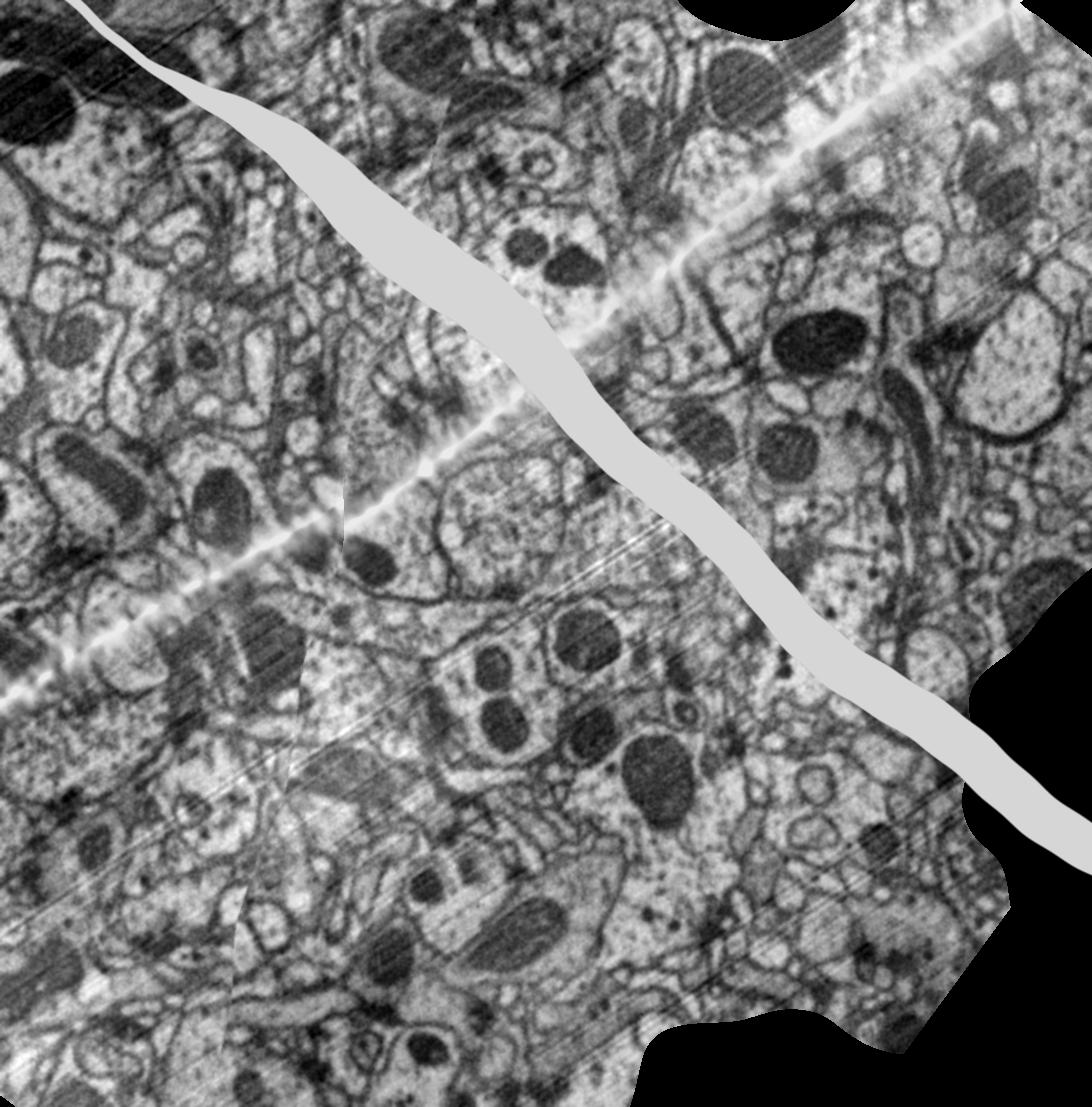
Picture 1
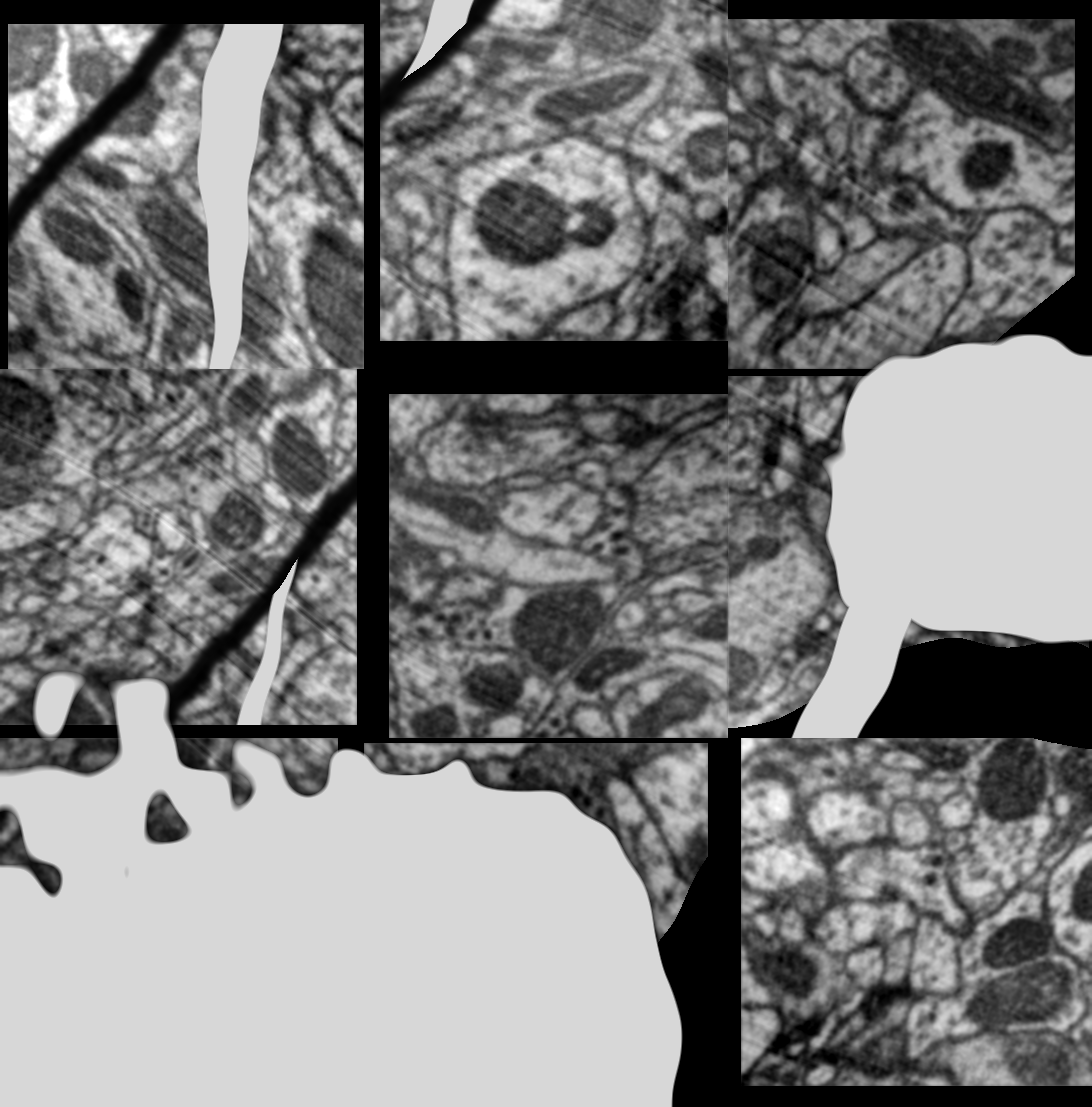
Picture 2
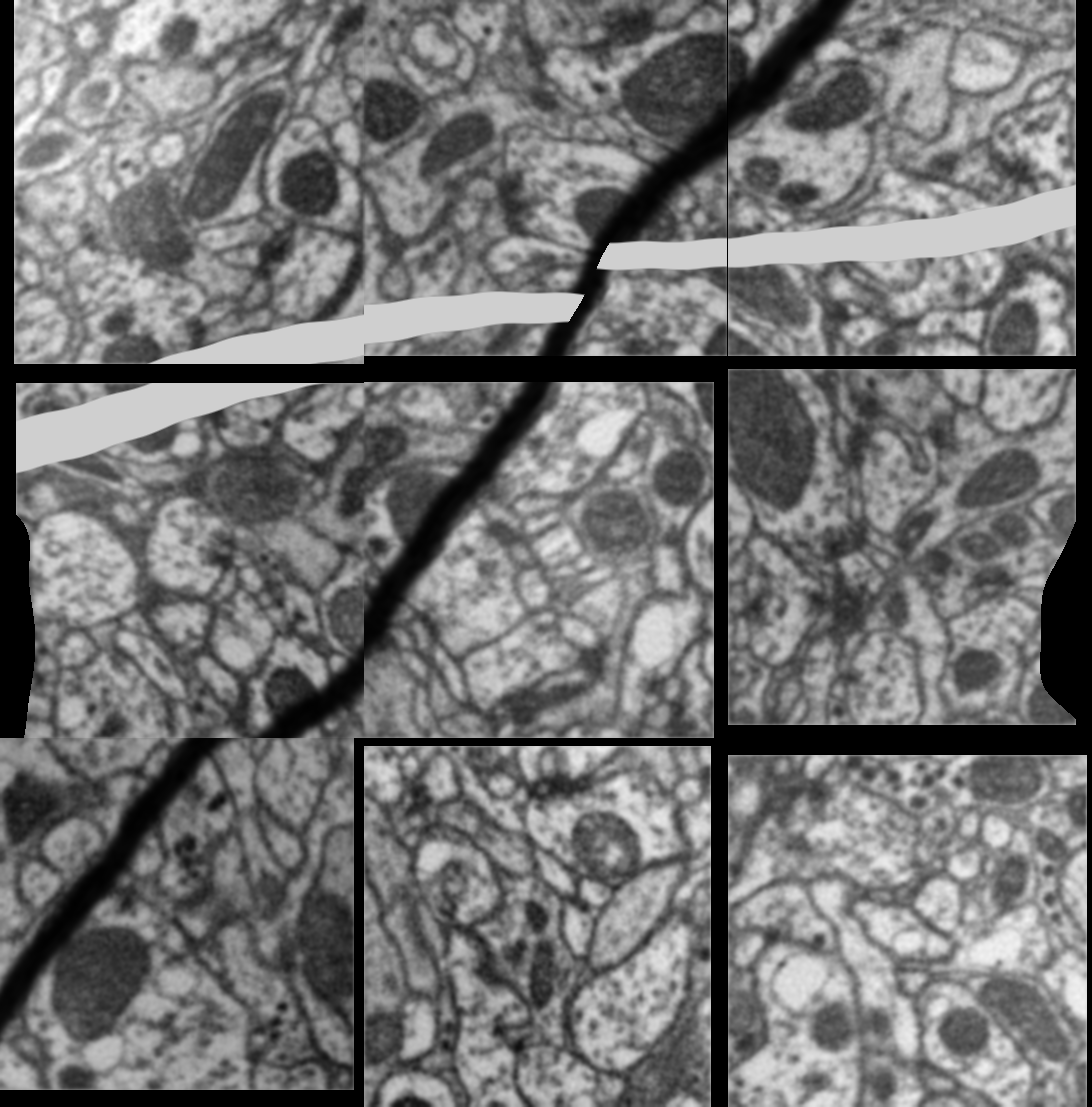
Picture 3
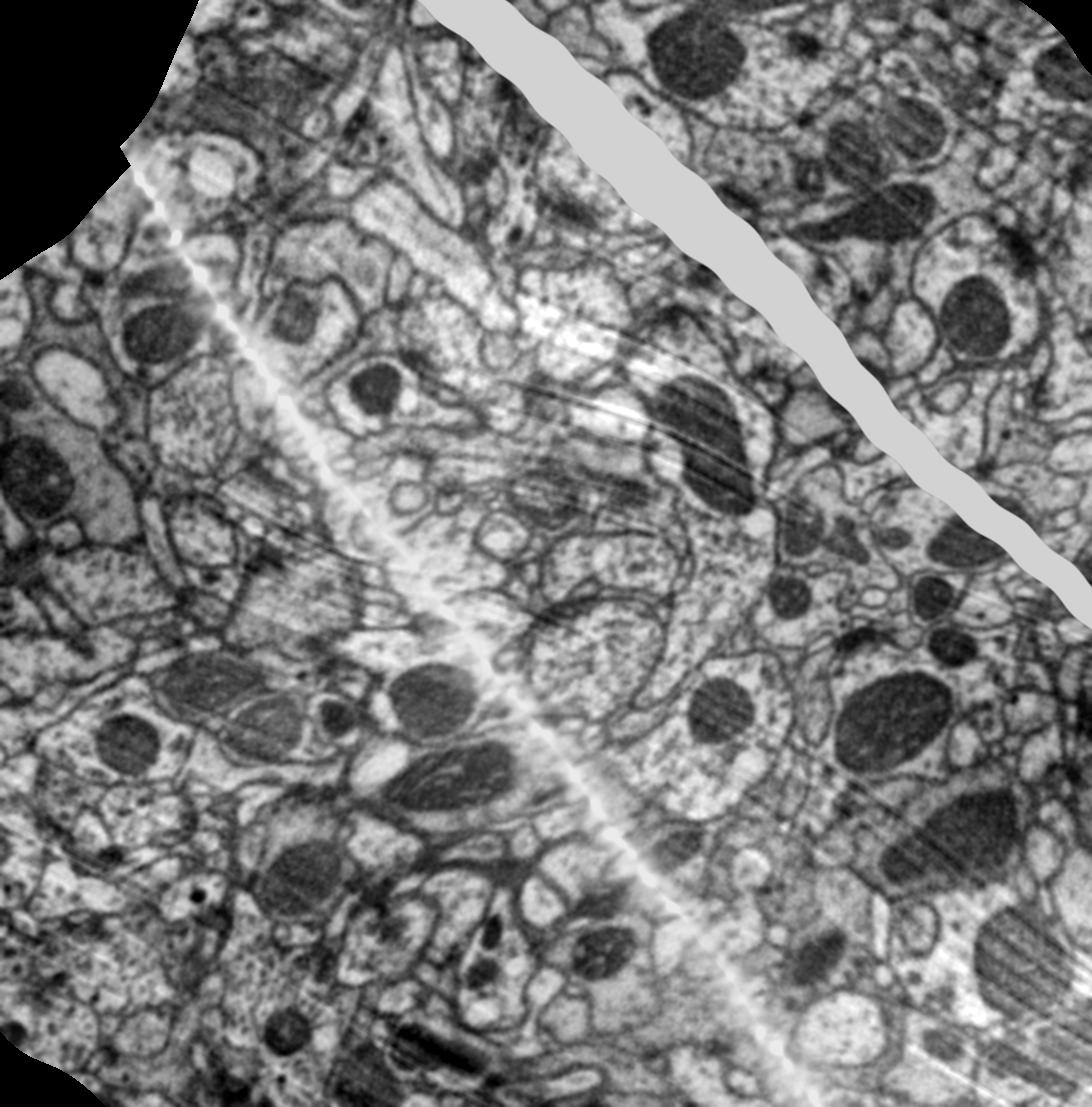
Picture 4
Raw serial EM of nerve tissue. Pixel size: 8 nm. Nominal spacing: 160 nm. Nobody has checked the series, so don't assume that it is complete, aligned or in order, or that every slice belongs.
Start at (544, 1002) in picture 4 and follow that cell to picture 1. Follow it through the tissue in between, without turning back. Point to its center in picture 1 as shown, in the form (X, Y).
(788, 394)

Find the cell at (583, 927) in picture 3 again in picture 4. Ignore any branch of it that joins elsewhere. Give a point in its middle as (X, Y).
(224, 251)

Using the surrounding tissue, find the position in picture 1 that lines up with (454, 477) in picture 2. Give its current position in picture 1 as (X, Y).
(116, 675)

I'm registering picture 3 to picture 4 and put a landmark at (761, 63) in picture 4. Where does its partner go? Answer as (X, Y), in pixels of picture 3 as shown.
(1020, 638)

